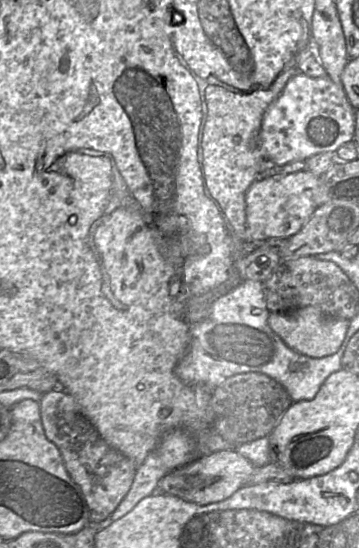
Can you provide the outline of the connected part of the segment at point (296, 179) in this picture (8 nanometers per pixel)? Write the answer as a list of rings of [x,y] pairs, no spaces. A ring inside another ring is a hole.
[[[305,169],[255,180],[245,194],[248,245],[259,244],[268,239],[290,238],[299,232],[318,207],[316,192],[319,184],[320,178]]]

